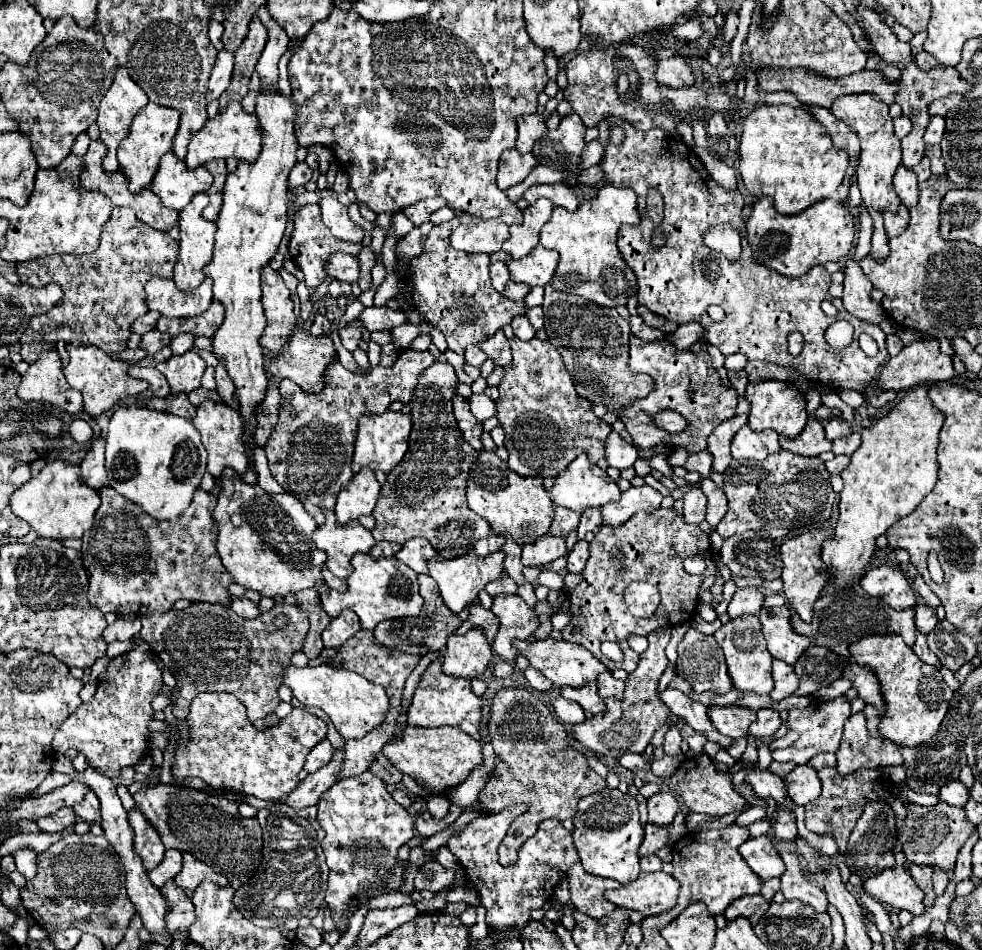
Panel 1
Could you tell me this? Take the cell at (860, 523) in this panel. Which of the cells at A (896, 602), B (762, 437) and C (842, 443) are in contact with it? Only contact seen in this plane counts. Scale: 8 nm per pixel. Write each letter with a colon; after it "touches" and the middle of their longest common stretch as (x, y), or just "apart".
A: touches (863, 575)
B: apart
C: touches (859, 445)

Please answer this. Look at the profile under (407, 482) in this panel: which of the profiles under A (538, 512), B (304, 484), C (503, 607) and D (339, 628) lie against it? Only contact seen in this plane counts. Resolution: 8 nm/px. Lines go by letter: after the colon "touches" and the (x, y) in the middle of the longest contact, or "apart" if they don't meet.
A: touches (466, 497)
B: touches (417, 380)
C: apart
D: apart

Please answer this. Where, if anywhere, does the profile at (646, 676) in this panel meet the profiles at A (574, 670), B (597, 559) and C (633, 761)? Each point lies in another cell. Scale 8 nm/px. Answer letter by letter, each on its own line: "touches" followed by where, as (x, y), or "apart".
A: apart
B: touches (657, 628)
C: touches (630, 752)

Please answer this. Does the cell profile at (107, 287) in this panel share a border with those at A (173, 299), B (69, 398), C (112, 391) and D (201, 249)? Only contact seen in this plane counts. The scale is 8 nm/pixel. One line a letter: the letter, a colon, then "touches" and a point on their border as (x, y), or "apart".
A: touches (147, 282)
B: touches (41, 354)
C: touches (93, 345)
D: touches (175, 260)

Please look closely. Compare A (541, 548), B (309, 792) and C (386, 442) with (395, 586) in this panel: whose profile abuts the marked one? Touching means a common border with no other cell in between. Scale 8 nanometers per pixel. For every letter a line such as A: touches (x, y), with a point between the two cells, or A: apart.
A: apart
B: apart
C: apart

